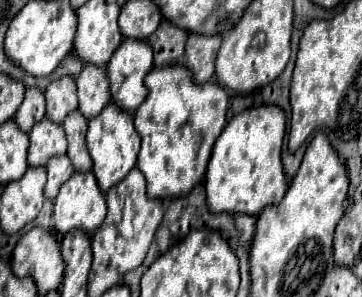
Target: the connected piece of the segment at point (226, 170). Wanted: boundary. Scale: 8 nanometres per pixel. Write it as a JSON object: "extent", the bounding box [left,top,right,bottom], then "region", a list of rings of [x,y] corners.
{"extent":[206,105,286,215],"region":[[[276,105],[246,109],[232,117],[220,133],[206,171],[206,197],[212,213],[258,215],[268,205],[278,205],[286,193],[284,167],[280,161],[282,139],[286,133],[284,111]]]}

